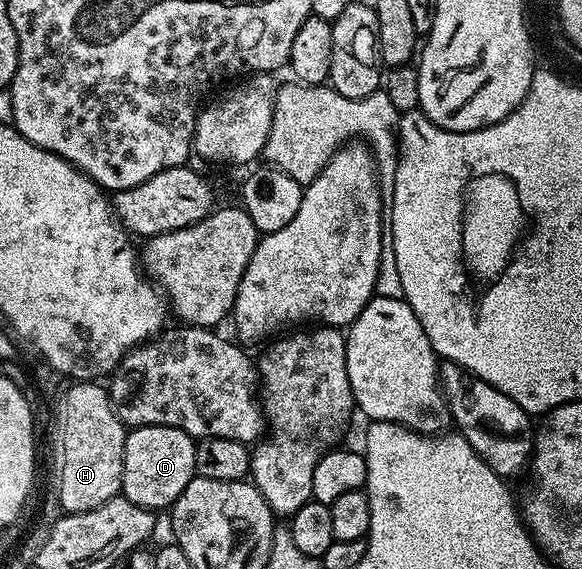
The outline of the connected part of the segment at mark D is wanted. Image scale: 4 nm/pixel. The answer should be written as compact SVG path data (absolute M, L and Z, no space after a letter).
M144 425L138 429L130 428L125 434L125 450L123 451L123 475L121 476L120 496L128 499L144 509L154 511L168 510L183 495L187 483L191 483L197 472L195 467L195 451L197 450L194 438L182 429L163 427L162 425Z

